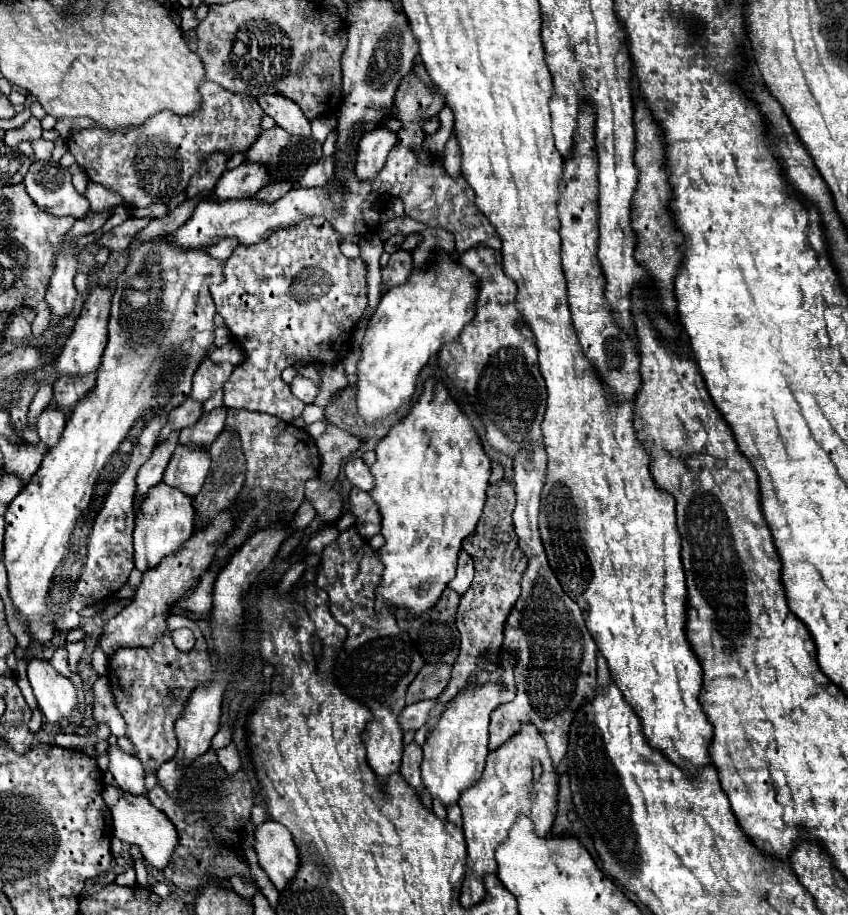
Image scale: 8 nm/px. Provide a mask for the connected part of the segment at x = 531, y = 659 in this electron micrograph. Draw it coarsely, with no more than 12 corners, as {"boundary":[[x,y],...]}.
{"boundary":[[543,446],[519,454],[513,524],[527,558],[505,622],[517,694],[489,750],[535,724],[555,768],[593,696],[597,646],[539,538]]}

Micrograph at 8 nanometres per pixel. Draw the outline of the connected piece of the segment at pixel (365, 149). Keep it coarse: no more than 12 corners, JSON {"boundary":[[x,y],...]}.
{"boundary":[[373,130],[359,142],[355,174],[373,180],[395,144],[395,132]]}

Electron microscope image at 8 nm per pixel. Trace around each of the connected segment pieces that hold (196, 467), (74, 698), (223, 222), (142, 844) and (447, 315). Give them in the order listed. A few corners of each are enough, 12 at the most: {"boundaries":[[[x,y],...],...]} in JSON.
{"boundaries":[[[177,446],[163,482],[193,498],[205,482],[209,454]],[[45,660],[27,676],[47,722],[79,710],[77,686]],[[325,186],[291,188],[273,204],[199,202],[167,242],[203,250],[251,246],[325,216]],[[105,786],[113,834],[165,870],[177,830],[147,796]],[[459,262],[387,290],[357,362],[357,410],[379,424],[473,320]]]}

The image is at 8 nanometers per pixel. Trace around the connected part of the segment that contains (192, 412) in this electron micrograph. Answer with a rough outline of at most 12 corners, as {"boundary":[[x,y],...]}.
{"boundary":[[187,398],[169,414],[157,442],[201,418],[201,402]]}

